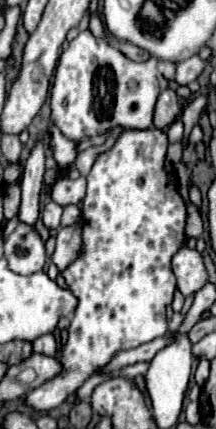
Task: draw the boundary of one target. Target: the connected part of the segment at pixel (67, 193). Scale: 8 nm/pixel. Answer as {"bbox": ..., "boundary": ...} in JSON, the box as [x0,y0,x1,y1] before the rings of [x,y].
{"bbox":[51,177,85,207],"boundary":[[[61,177],[61,179],[57,179],[57,183],[51,187],[51,197],[61,207],[77,205],[85,197],[85,177],[77,177],[77,179]]]}

